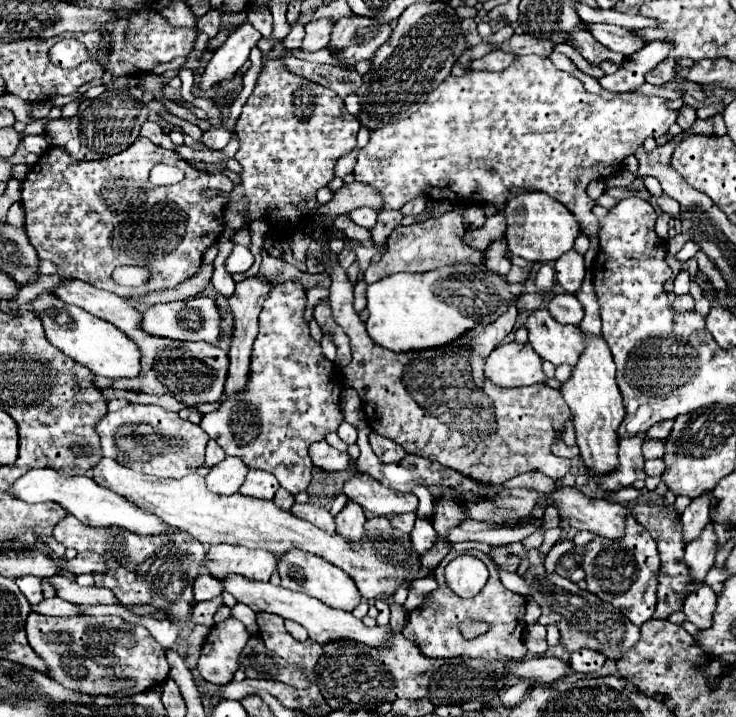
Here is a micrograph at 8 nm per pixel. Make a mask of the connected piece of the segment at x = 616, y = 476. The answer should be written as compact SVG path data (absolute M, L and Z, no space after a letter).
M632 436L622 438L618 448L618 468L598 476L598 486L604 492L618 492L624 486L630 486L634 480L646 478L644 474L644 460L640 452L640 444L644 442L644 436Z

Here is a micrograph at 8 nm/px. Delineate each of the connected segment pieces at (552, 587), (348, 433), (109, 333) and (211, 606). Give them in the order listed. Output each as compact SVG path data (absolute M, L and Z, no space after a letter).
M512 542L504 546L508 554L518 556L520 560L528 560L528 570L524 574L526 584L530 586L530 594L526 600L534 600L542 608L540 624L552 624L558 626L562 638L560 644L568 652L576 652L580 648L590 648L594 652L604 654L608 660L620 660L626 650L630 650L638 638L640 638L640 628L632 624L618 608L602 602L596 594L588 590L580 590L574 582L568 578L558 576L556 572L546 572L544 568L544 554L538 548L526 548L522 542Z
M342 422L342 424L340 424L338 436L340 436L340 440L346 442L348 446L350 446L350 444L356 444L356 428L354 428L352 424L348 424L348 422Z
M54 292L38 294L36 300L32 300L32 306L32 312L42 320L48 342L78 364L106 378L132 378L140 374L140 352L136 344L132 344L132 340L128 340L128 336L114 324L92 316L84 308L64 304Z
M218 596L218 598L214 598L214 600L206 600L206 602L198 602L196 606L194 606L194 610L192 610L192 616L190 616L190 620L194 622L194 624L208 624L208 626L212 626L214 624L214 614L216 614L216 610L222 606L224 602L222 602L222 598Z

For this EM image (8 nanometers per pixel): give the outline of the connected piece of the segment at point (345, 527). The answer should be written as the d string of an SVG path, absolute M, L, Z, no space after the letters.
M348 502L342 512L336 516L336 530L340 536L346 538L346 542L350 544L352 550L362 548L362 538L364 538L364 510L360 508L360 504Z

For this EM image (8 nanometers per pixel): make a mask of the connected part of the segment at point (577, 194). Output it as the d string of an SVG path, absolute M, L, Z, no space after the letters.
M520 56L516 58L516 62L512 66L508 66L506 70L502 72L472 72L468 70L464 76L456 78L456 76L448 76L448 80L442 80L428 96L426 96L426 102L422 102L420 110L414 112L412 116L404 118L404 120L396 120L396 122L390 122L390 124L382 124L380 128L376 130L370 130L370 142L360 150L358 154L358 162L356 162L356 174L354 174L354 180L358 182L364 182L364 184L370 184L374 186L382 196L384 196L384 208L402 208L408 200L416 198L418 194L428 194L432 196L434 188L446 188L446 190L452 190L458 200L454 200L456 204L480 204L480 202L494 202L498 210L502 210L504 202L506 202L506 194L508 190L512 188L526 188L526 190L538 190L538 192L546 192L548 196L556 198L558 202L562 202L576 218L578 222L586 228L584 234L586 236L592 236L592 234L598 234L598 218L590 212L594 208L594 202L586 202L586 186L588 182L592 180L598 180L598 178L606 178L610 176L612 172L618 170L618 166L622 164L622 160L630 154L634 154L634 150L648 138L648 136L654 136L654 138L660 138L668 132L668 128L676 122L680 110L670 110L666 106L666 98L660 98L660 96L644 96L644 94L638 94L638 92L620 92L616 94L616 98L612 100L604 100L602 96L598 94L590 94L582 82L568 74L568 72L562 72L558 70L548 58L544 56Z

